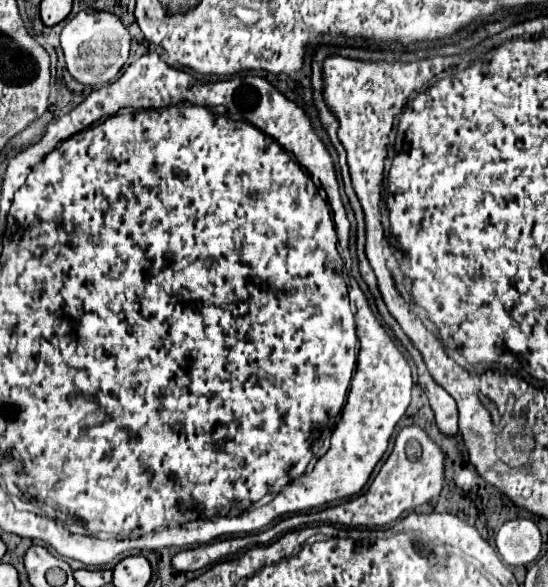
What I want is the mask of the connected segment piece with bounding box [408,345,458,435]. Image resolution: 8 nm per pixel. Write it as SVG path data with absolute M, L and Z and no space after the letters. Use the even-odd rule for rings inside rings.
M414 345L408 347L408 353L414 357L414 361L418 365L418 385L428 395L428 401L430 401L430 407L434 409L434 413L436 413L436 423L438 423L440 431L446 433L446 435L456 435L458 433L458 409L456 409L456 401L446 393L444 387L440 387L432 379L432 375L426 369L424 359L420 357L420 351Z

